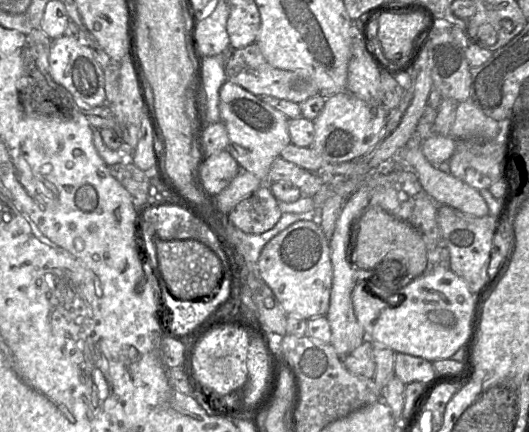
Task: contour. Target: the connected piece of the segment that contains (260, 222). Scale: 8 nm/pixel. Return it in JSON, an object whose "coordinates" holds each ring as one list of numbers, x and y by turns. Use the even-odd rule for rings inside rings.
{"coordinates":[[261,185,227,215,228,223,237,229,246,234,259,235,272,229,282,213,269,185]]}

